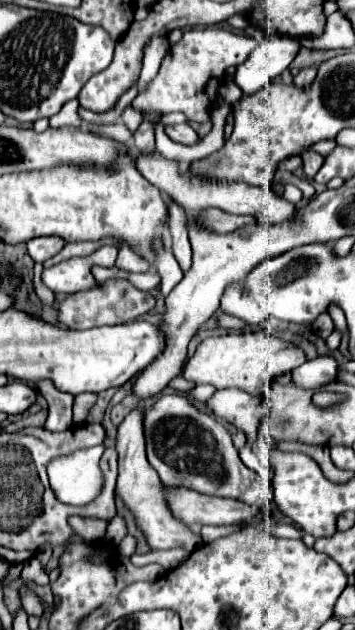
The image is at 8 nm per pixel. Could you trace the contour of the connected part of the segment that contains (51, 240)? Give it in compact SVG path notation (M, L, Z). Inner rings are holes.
M42 236L28 242L28 252L34 262L44 262L52 256L56 256L64 248L64 240L60 236Z

